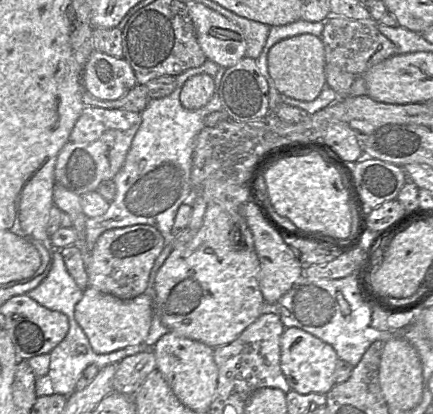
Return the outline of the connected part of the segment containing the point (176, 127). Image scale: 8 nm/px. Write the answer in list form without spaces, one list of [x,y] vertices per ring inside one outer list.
[[[200,67],[191,68],[176,76],[173,92],[163,98],[151,99],[141,113],[137,130],[125,162],[113,178],[116,194],[108,210],[101,216],[86,219],[86,245],[90,252],[99,236],[107,230],[137,224],[155,227],[165,238],[171,238],[178,208],[195,194],[191,183],[192,153],[198,133],[205,127],[204,120],[212,112],[224,110],[221,83],[226,68],[220,67],[216,76],[215,93],[201,109],[185,109],[180,95],[185,78],[200,73]]]

